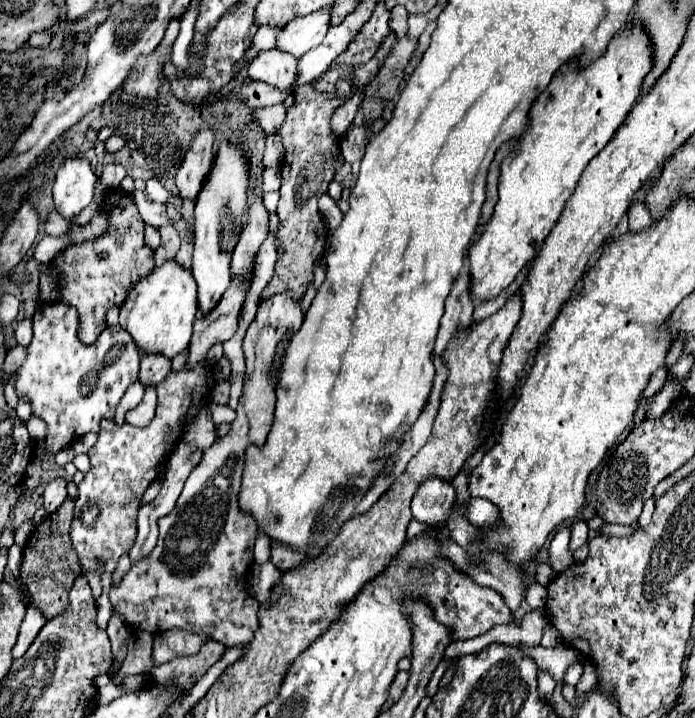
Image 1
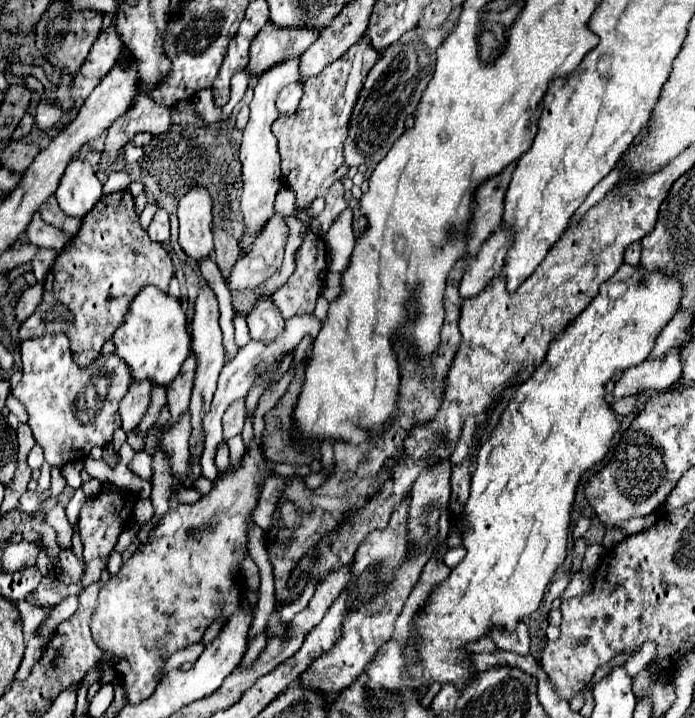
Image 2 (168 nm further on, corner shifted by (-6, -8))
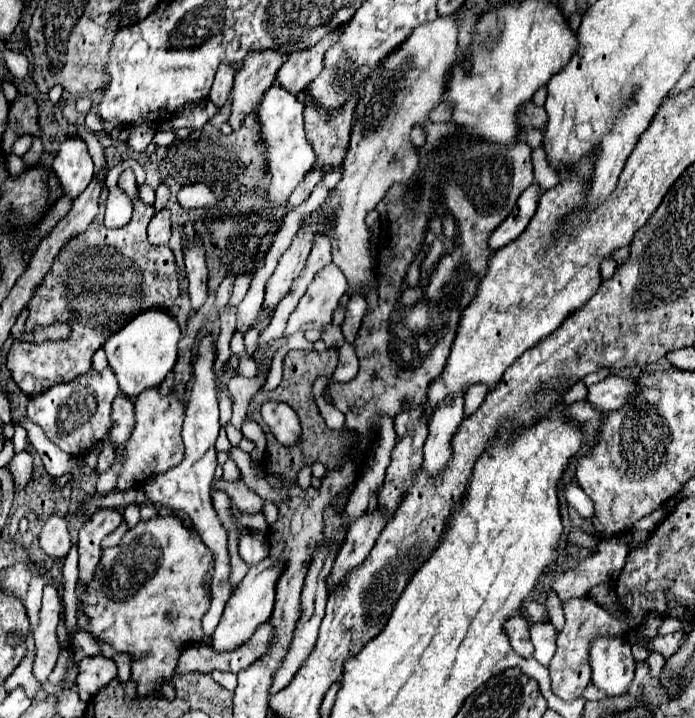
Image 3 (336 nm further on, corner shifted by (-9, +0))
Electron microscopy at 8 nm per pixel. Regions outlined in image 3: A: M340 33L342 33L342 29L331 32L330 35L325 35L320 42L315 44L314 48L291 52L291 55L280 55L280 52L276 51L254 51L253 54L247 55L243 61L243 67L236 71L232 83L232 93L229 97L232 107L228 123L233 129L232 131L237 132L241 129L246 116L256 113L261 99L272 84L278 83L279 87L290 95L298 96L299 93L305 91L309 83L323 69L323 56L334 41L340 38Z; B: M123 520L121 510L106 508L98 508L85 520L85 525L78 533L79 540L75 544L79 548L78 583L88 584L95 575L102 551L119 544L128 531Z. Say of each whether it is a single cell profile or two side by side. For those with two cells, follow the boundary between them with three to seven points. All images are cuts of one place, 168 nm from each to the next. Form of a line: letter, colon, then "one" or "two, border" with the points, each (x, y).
A: two, border (288, 55), (276, 70), (274, 82)
B: two, border (122, 520), (100, 542), (102, 550)

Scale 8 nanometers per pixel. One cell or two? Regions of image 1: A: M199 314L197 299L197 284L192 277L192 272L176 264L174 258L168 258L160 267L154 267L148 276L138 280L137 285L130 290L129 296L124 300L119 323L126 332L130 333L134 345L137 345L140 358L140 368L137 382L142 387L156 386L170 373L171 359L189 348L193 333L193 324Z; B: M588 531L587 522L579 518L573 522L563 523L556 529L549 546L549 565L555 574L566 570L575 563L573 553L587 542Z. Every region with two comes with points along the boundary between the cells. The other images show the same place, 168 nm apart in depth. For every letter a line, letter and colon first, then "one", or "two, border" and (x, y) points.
A: two, border (142, 354), (161, 353), (171, 358)
B: two, border (571, 522), (571, 534), (567, 547), (572, 553)

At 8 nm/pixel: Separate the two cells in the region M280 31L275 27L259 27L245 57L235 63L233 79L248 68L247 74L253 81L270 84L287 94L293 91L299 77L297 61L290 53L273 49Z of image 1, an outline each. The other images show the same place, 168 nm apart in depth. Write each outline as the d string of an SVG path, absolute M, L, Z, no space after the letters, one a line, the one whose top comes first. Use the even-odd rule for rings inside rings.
M259 27L252 40L251 46L249 46L249 51L245 53L245 57L241 59L240 62L235 63L233 79L236 79L242 70L246 70L246 68L249 67L249 64L257 58L257 54L259 54L260 51L273 49L276 37L280 34L280 31L280 29L275 29L275 27Z
M270 49L260 51L260 53L257 54L257 58L249 64L247 74L253 81L270 84L270 86L274 86L274 89L288 94L295 88L299 77L299 70L296 59L294 59L290 53L281 52L278 49Z

